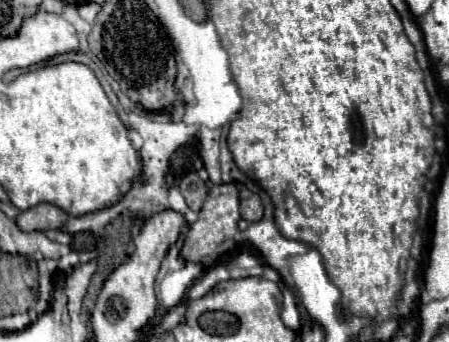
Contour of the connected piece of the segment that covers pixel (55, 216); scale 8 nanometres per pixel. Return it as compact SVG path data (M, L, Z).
M37 204L17 216L17 226L25 232L31 230L49 230L65 224L69 214L55 204Z

